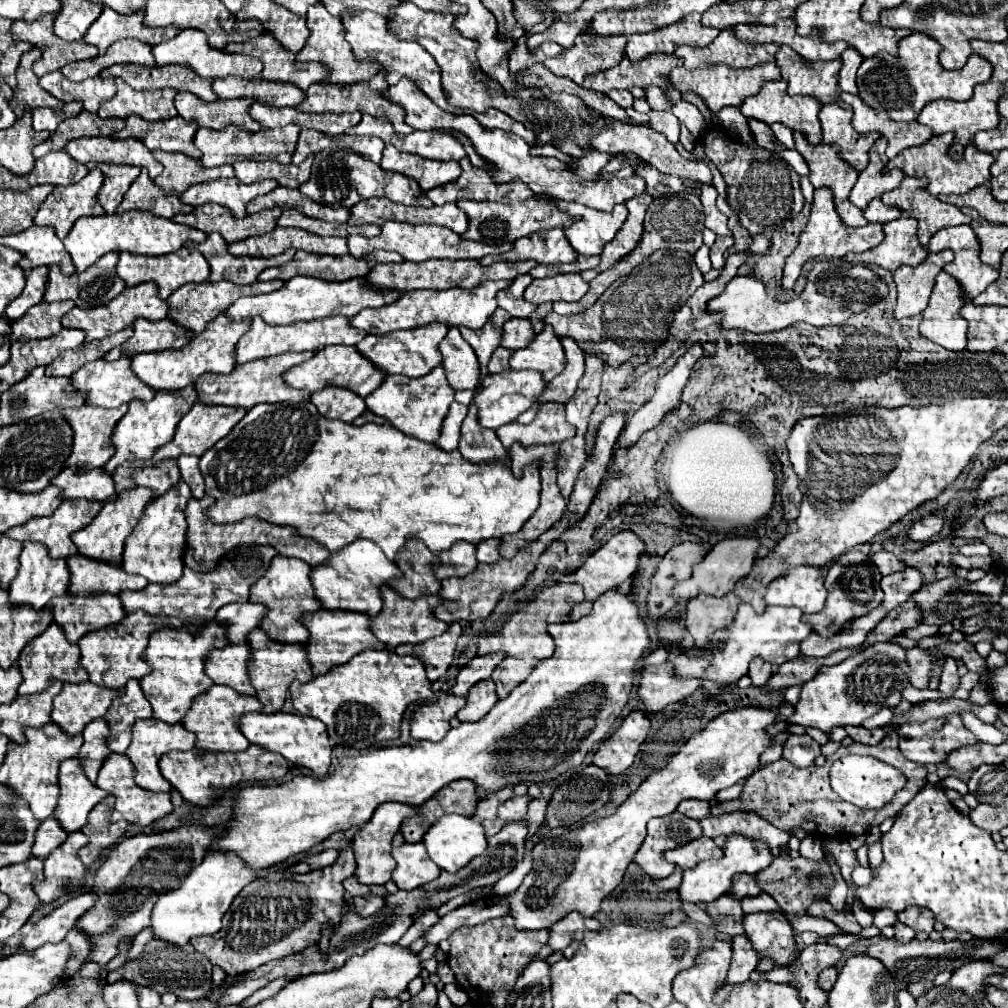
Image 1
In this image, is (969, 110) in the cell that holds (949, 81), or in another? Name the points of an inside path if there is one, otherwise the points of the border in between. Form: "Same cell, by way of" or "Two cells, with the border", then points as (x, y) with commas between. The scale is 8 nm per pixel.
Two cells, with the border (917, 120), (920, 111), (928, 103), (938, 99), (949, 99), (959, 102), (969, 101), (973, 97), (973, 90), (976, 85), (989, 82)

